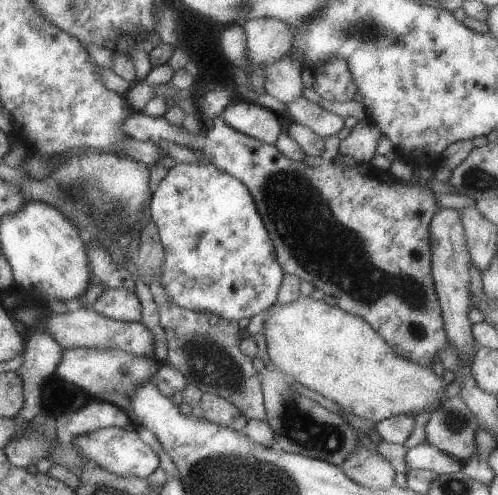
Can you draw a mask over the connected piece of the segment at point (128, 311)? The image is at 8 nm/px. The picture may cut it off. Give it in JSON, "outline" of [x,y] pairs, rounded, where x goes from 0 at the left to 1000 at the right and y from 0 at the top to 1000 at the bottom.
{"outline":[[[213,584],[185,622],[197,634],[255,653],[283,651],[285,614],[271,586]]]}

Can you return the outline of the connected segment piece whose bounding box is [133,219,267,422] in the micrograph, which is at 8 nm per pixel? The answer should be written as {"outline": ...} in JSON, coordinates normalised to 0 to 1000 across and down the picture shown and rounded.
{"outline":[[[305,442],[283,461],[281,493],[267,519],[281,562],[297,576],[317,620],[321,655],[333,673],[337,697],[335,731],[353,741],[371,764],[394,776],[408,794],[426,794],[460,808],[498,846],[536,853],[532,804],[524,762],[510,743],[506,725],[482,703],[482,665],[472,651],[450,646],[426,630],[390,628],[349,614],[321,570],[329,501],[317,463]]]}

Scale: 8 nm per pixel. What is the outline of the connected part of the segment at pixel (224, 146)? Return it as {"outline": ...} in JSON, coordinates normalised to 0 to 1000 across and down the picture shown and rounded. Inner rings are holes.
{"outline":[[[269,224],[249,242],[245,259],[257,277],[281,285],[345,287],[398,303],[438,343],[488,368],[510,400],[572,554],[590,554],[647,586],[655,598],[675,602],[679,620],[735,646],[799,719],[867,743],[880,711],[906,703],[867,562],[863,448],[886,416],[867,384],[847,372],[871,360],[873,343],[847,335],[829,343],[843,368],[813,368],[797,362],[783,343],[757,341],[743,329],[717,329],[705,337],[655,323],[645,335],[624,337],[570,315],[556,293],[522,287],[462,259],[444,234],[424,251],[410,251],[402,269],[386,271],[369,255],[341,251],[329,236]]]}

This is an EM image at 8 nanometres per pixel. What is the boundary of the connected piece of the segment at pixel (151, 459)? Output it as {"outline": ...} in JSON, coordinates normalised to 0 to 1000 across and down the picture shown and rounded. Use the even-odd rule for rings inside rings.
{"outline":[[[209,863],[177,877],[149,881],[145,901],[181,933],[243,964],[297,964],[317,945],[319,925],[301,899],[285,891],[277,869]]]}

